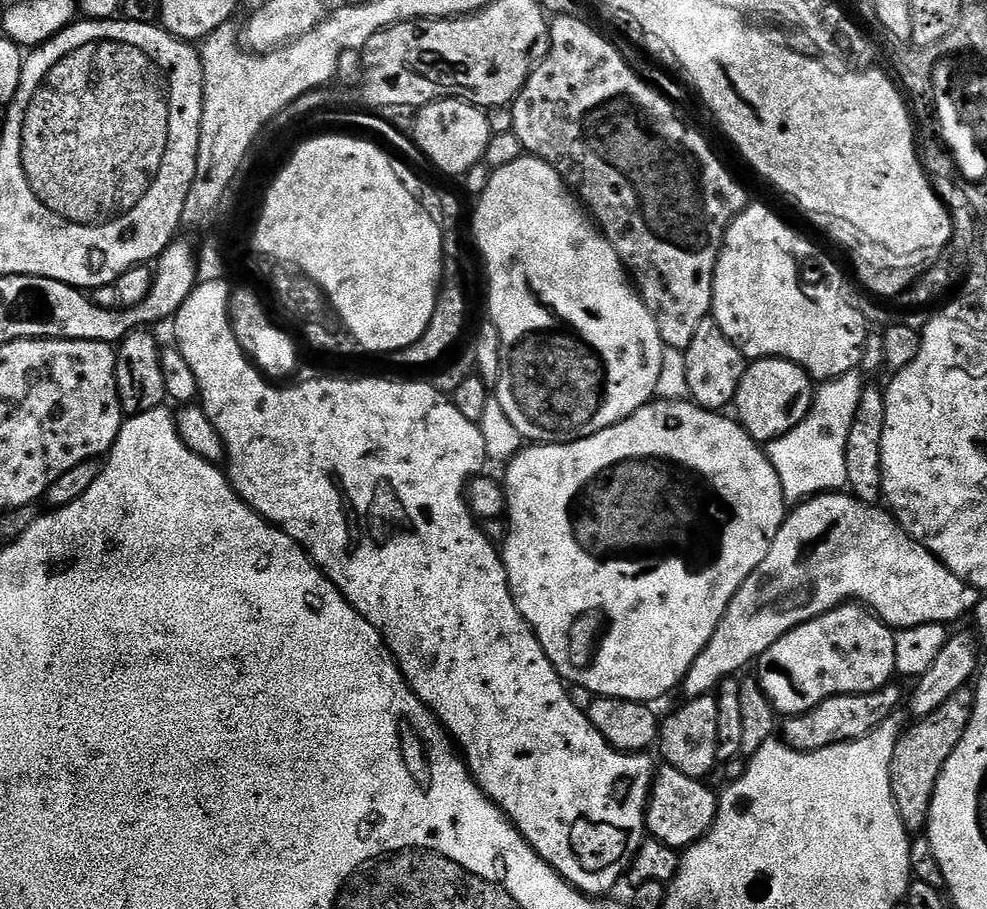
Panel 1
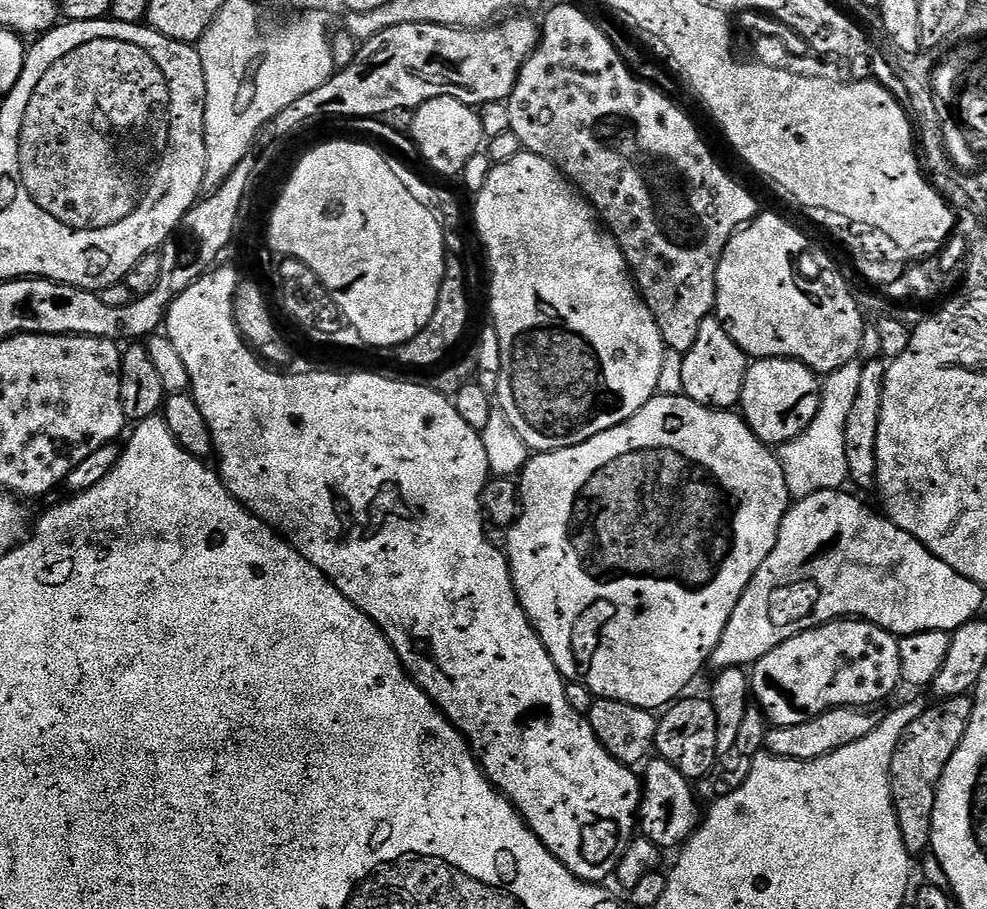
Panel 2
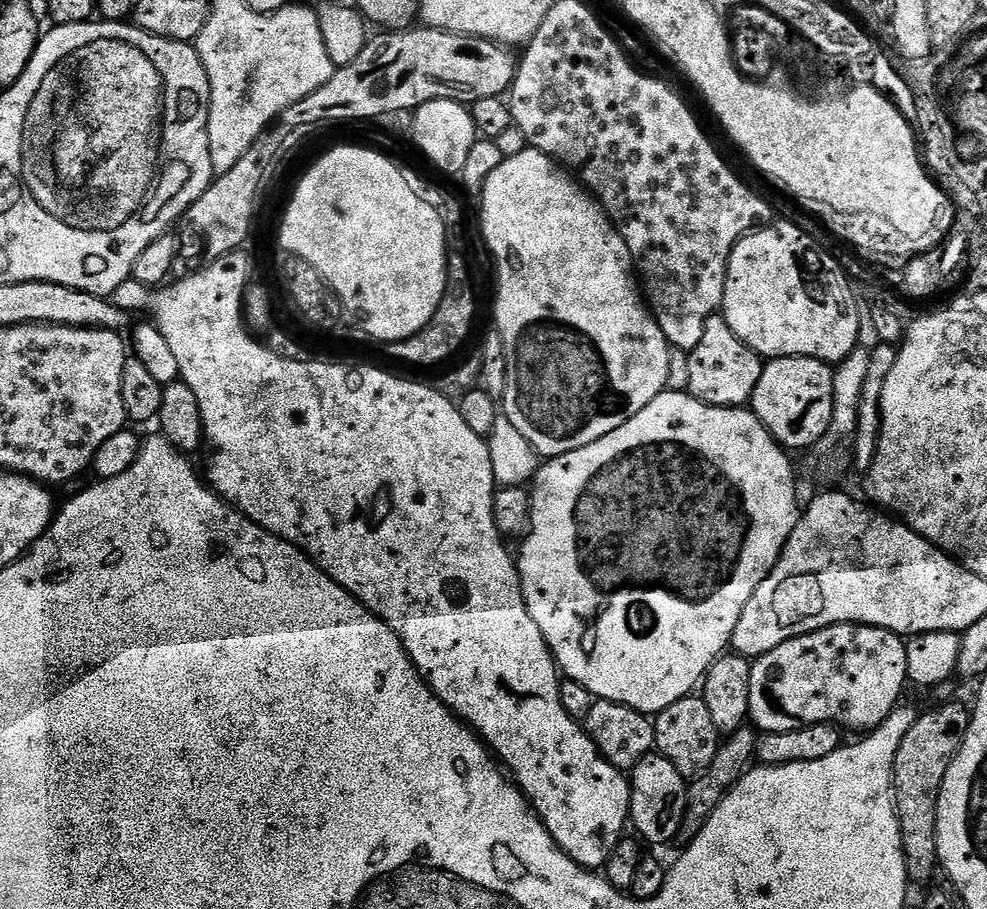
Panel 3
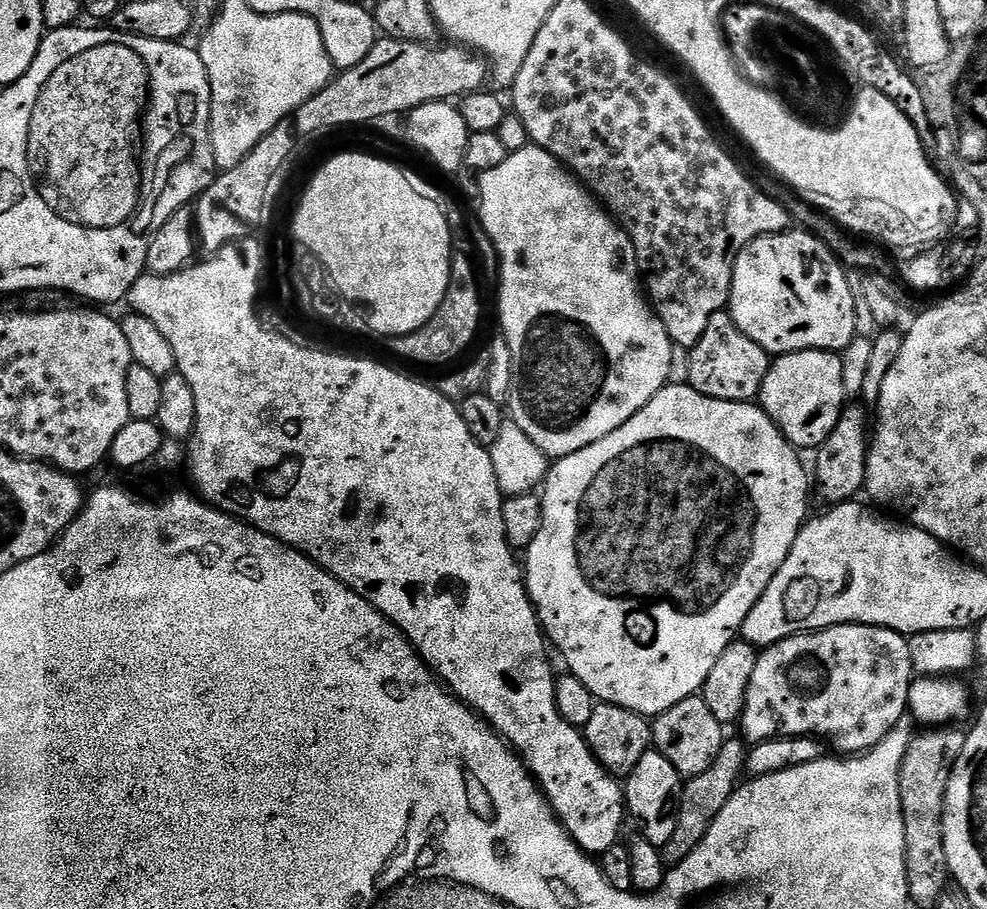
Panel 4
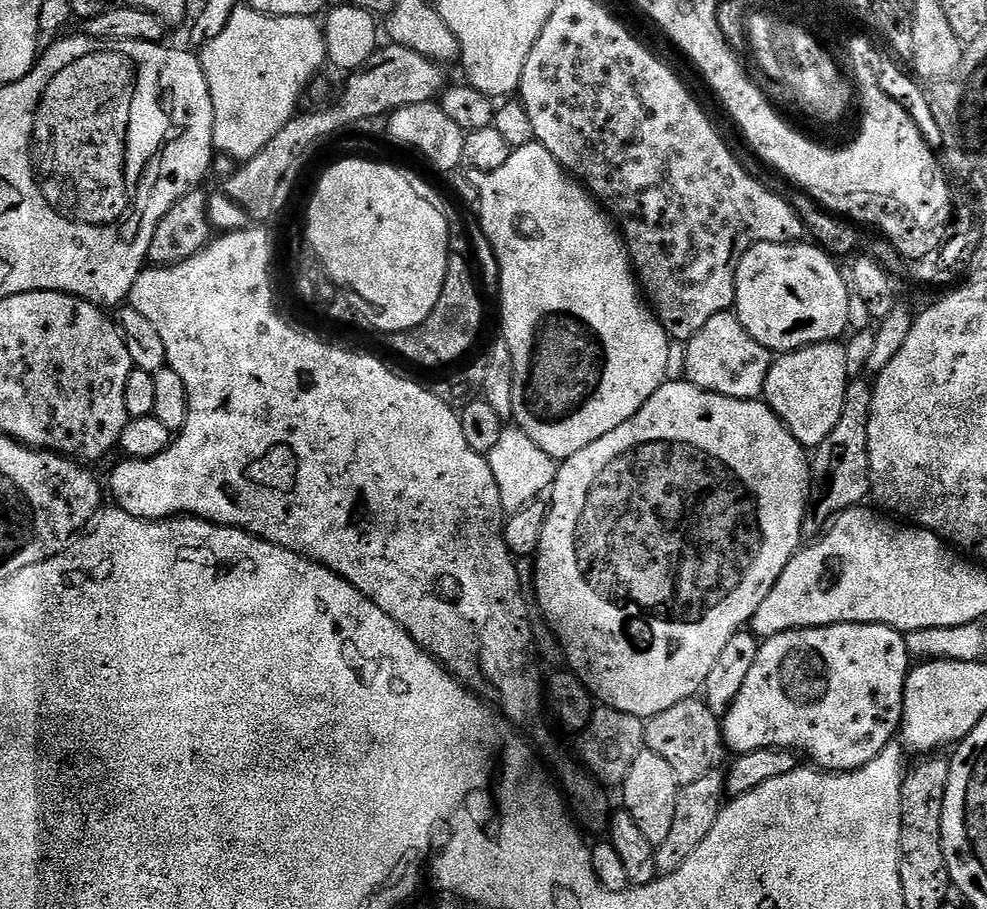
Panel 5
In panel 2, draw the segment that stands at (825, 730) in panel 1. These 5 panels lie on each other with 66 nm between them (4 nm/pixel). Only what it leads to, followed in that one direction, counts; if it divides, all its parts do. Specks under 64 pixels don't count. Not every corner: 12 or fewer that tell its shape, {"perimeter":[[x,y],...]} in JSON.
{"perimeter":[[831,708],[798,726],[772,724],[767,755],[817,760],[880,725],[867,708]]}

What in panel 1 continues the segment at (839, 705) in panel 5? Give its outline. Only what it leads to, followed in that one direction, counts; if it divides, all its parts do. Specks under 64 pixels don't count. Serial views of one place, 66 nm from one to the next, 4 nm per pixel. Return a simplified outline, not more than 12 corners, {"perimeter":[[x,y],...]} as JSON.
{"perimeter":[[849,602],[778,638],[754,676],[781,717],[897,675],[896,632]]}

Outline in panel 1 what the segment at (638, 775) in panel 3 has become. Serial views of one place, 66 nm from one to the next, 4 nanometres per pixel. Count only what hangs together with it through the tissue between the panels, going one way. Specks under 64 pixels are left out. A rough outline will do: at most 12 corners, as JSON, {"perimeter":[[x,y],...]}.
{"perimeter":[[657,767],[647,835],[677,850],[712,828],[704,780]]}

